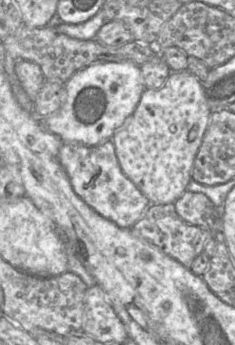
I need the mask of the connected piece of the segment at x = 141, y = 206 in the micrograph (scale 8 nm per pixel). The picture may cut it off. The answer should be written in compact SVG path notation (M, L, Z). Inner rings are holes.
M111 140L96 146L63 142L59 160L75 193L101 216L121 228L131 228L150 206L147 197L122 171Z

